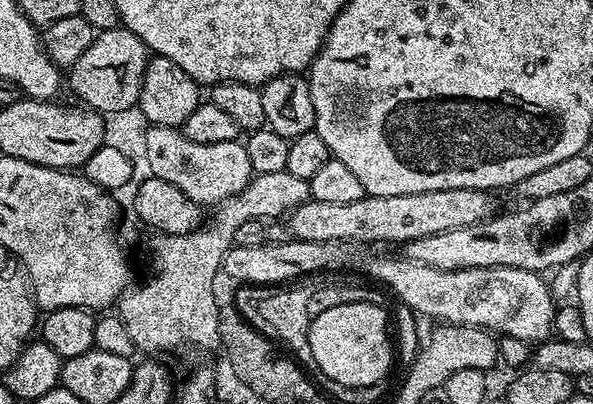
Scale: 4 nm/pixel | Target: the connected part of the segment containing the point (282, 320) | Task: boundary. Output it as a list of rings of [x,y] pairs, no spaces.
[[[316,274],[277,286],[242,286],[232,300],[233,307],[260,334],[277,342],[292,353],[293,359],[303,366],[313,365],[312,346],[308,342],[308,330],[314,316],[310,314],[310,300],[316,296]]]

